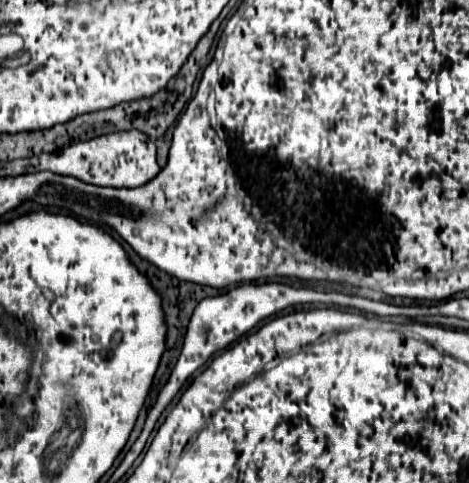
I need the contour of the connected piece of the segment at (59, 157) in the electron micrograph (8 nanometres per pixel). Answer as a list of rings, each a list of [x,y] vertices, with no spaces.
[[[119,131],[101,135],[83,143],[73,143],[67,149],[55,151],[55,173],[73,175],[91,185],[103,187],[141,187],[151,181],[161,167],[157,165],[155,141],[141,131]]]

